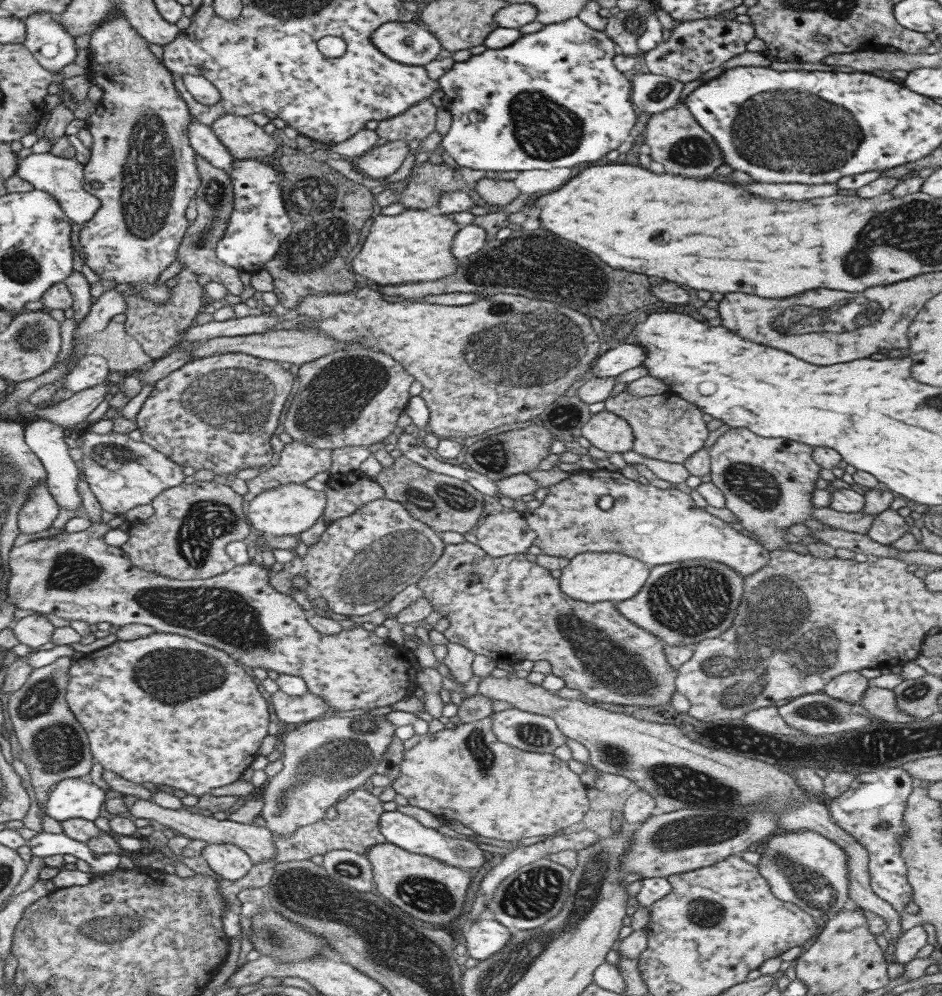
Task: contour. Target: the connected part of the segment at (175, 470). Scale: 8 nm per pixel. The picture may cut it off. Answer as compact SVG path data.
M87 428L87 433L80 439L80 443L82 458L79 465L82 465L85 480L99 501L102 510L116 515L126 514L135 506L151 504L152 500L164 490L184 483L184 478L186 478L182 465L174 463L170 457L158 452L144 441L133 440L128 434L117 433L113 430L107 434L97 434Z

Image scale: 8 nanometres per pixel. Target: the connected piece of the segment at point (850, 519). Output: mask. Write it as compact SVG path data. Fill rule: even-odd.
M815 507L812 518L836 529L846 532L866 534L876 520L876 515L858 511L855 513L838 512L830 507Z

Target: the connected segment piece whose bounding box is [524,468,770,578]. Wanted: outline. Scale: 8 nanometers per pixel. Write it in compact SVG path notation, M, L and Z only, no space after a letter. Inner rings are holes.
M608 469L580 470L549 487L541 505L524 514L528 526L536 532L533 542L544 554L558 558L574 558L583 552L617 552L636 558L650 567L667 565L688 559L706 559L726 564L746 578L770 562L770 553L756 539L749 538L729 523L696 506L690 492L672 486L669 489L656 485L643 485L626 478L620 471ZM604 494L614 498L613 506L602 510L598 501Z

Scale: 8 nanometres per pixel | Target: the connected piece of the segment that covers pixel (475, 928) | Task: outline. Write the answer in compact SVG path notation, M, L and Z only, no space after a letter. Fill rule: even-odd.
M494 918L470 921L458 930L464 937L467 954L479 961L500 952L512 938L511 930Z

